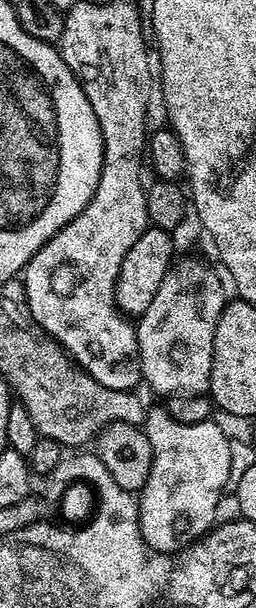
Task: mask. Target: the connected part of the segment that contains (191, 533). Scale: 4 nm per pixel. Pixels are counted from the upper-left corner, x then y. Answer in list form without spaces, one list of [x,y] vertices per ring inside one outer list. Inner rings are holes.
[[[167,412],[161,413],[158,458],[168,462],[168,498],[139,499],[140,535],[161,554],[172,556],[175,550],[183,551],[213,529],[217,521],[216,505],[233,477],[232,446],[223,428],[212,425],[178,424]]]

